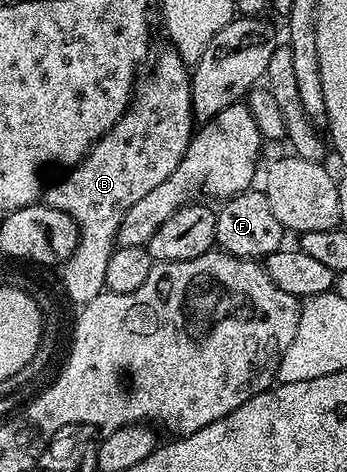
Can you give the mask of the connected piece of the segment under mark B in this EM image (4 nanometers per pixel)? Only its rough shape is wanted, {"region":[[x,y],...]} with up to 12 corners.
{"region":[[166,48],[128,110],[47,187],[78,224],[77,304],[105,293],[130,208],[184,159],[192,75]]}

